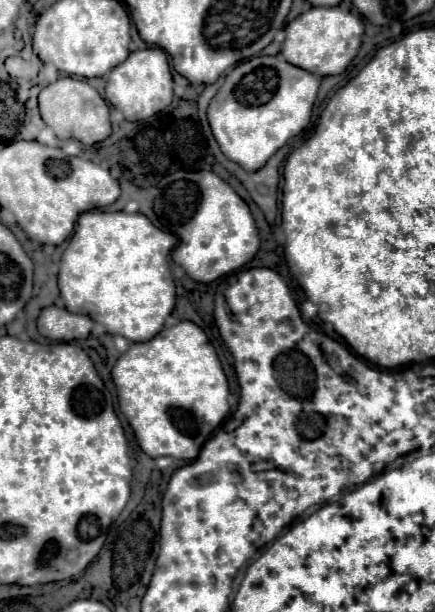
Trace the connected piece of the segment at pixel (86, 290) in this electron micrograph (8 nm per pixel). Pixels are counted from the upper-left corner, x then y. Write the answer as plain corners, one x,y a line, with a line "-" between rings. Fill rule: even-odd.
124,211
82,213
76,223
76,233
70,239
60,261
58,287
66,309
70,313
92,317
110,335
122,335
138,343
152,339
164,327
164,319
172,313
176,303
174,279
170,275
168,263
174,245
176,237
152,225
152,221
142,213
124,213

